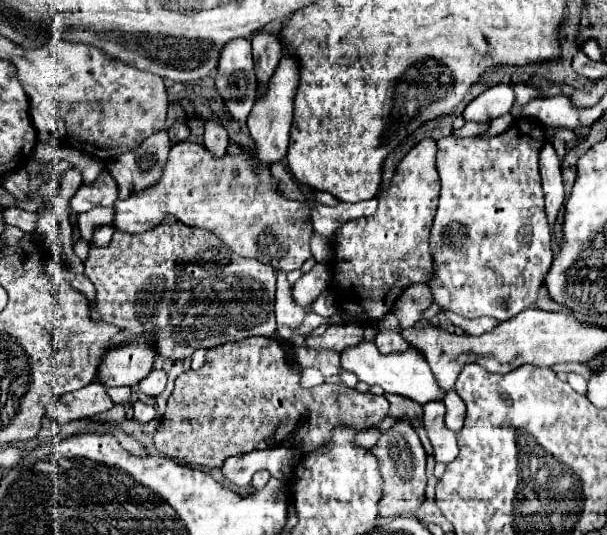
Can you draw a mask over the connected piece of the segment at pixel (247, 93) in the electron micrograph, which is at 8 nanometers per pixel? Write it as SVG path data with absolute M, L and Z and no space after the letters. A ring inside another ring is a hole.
M248 39L230 41L222 49L216 75L216 89L224 99L224 105L232 115L232 119L246 121L256 101L258 89Z

